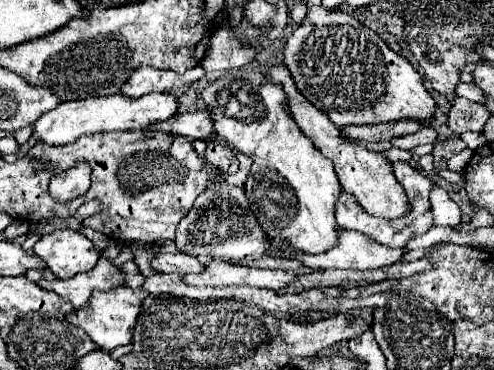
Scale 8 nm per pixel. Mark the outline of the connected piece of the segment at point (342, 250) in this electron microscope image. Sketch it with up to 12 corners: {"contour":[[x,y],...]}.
{"contour":[[338,229],[328,253],[294,253],[312,269],[378,269],[402,249]]}

